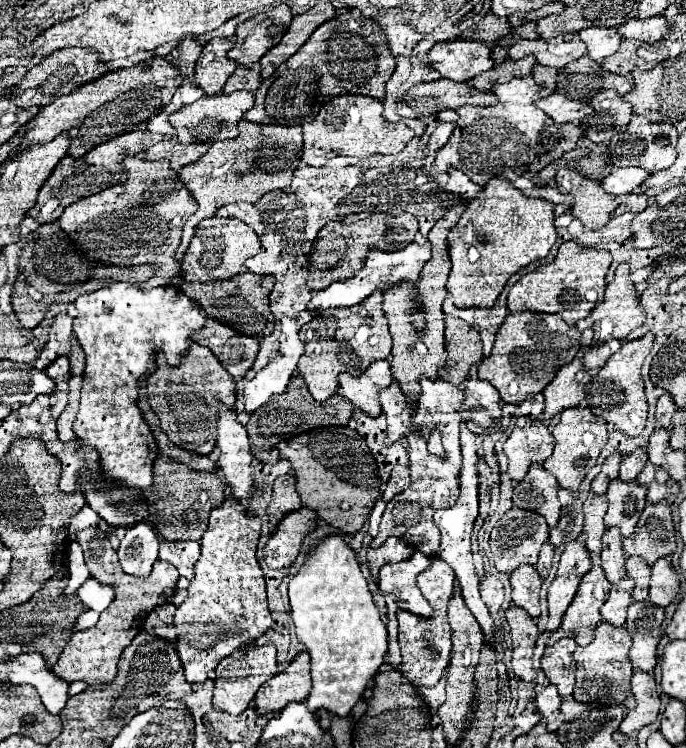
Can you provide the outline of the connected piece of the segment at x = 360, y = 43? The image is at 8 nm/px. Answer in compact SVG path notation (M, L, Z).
M350 10L316 28L310 40L288 62L276 68L274 76L260 84L254 92L256 104L248 114L244 114L244 118L258 124L296 126L312 122L320 108L340 94L364 94L384 100L384 86L394 70L396 60L388 48L384 30L360 10Z

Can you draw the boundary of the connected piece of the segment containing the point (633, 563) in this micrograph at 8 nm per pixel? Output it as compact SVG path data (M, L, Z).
M630 556L626 562L626 574L636 580L636 588L632 600L646 600L648 598L648 582L650 582L650 566L640 560L640 556Z

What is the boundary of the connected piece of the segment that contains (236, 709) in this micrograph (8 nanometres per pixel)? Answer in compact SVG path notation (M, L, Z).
M272 644L268 646L246 646L244 650L234 652L232 656L224 658L218 668L214 670L214 708L218 712L228 712L228 714L242 714L250 702L254 700L258 688L268 682L272 676L278 674L278 662L276 662L276 648Z

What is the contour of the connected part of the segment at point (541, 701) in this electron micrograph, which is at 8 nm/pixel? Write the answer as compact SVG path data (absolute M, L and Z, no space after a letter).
M554 684L542 688L536 694L536 708L538 708L540 716L548 720L548 726L546 726L548 732L556 732L564 720L564 716L560 716L560 702L562 702L562 698Z

